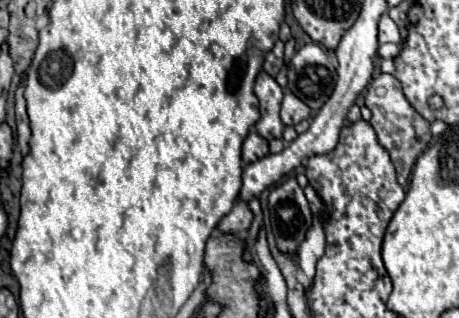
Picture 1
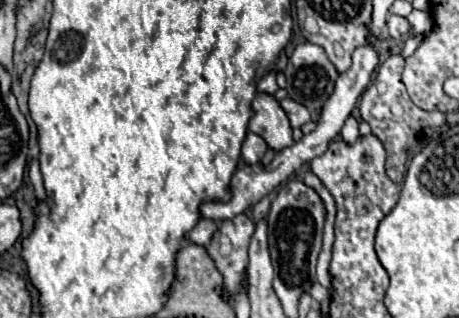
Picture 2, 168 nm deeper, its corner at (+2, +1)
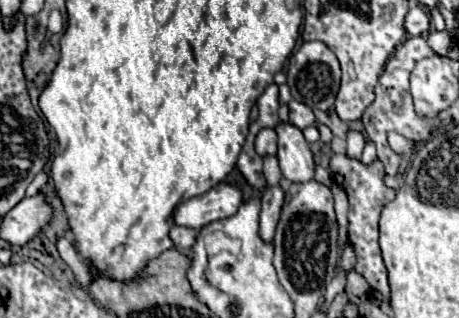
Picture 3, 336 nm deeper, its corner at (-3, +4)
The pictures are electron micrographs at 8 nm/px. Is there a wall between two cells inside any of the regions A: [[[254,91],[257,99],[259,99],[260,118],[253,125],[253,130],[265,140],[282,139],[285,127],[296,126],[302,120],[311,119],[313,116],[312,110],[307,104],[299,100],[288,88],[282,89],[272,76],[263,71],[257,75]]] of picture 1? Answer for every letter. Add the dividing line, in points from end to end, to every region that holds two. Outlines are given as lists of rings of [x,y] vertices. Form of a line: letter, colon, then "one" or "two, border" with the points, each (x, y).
A: two, border (285, 89), (283, 91), (279, 117), (286, 126)

